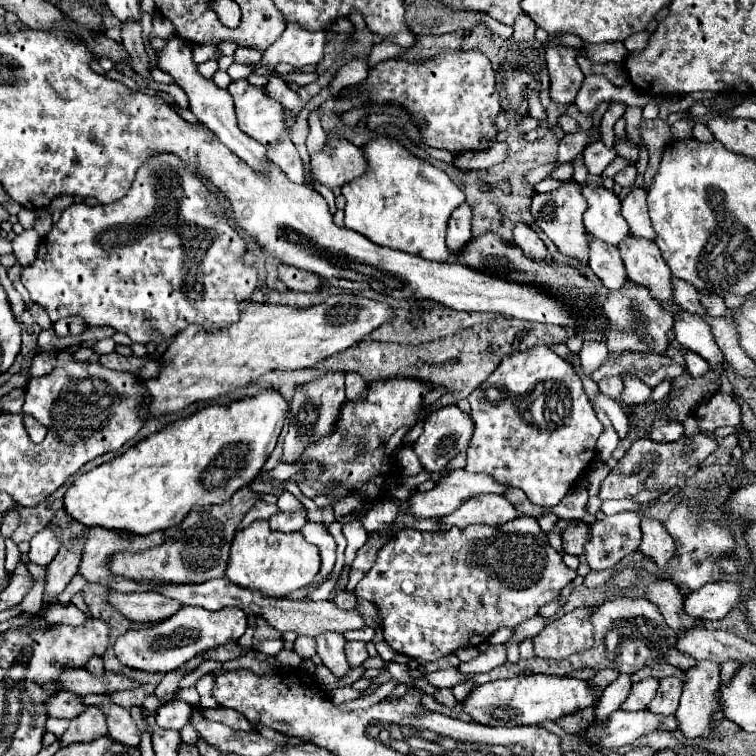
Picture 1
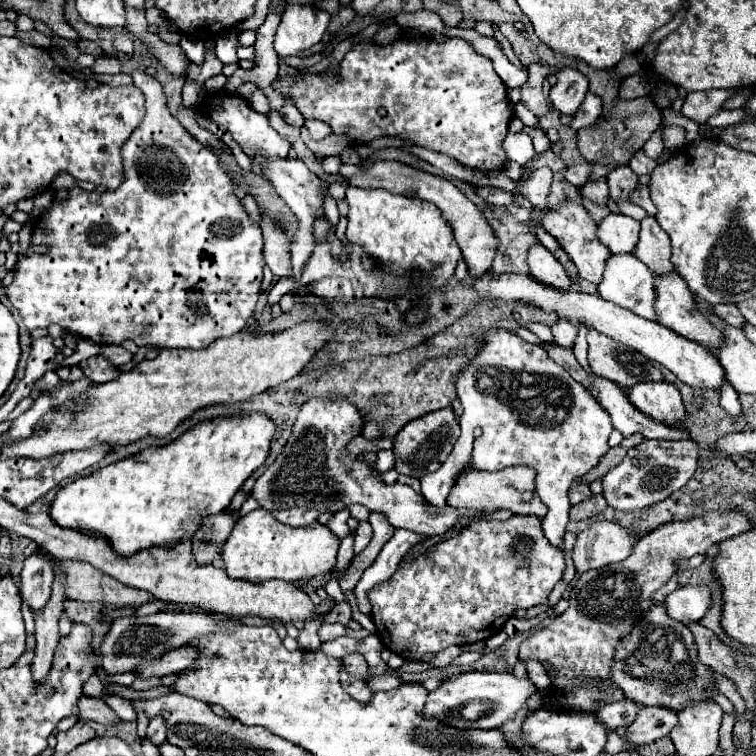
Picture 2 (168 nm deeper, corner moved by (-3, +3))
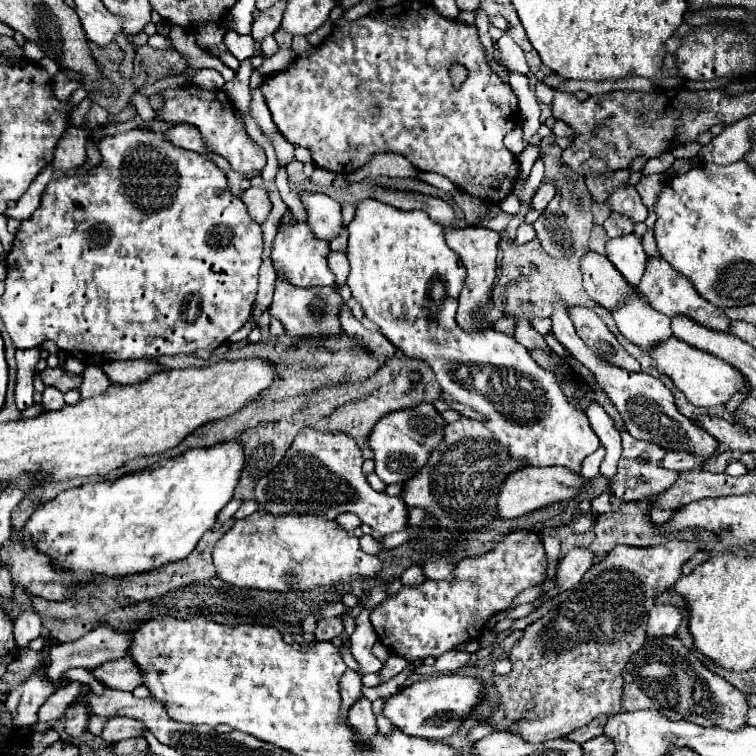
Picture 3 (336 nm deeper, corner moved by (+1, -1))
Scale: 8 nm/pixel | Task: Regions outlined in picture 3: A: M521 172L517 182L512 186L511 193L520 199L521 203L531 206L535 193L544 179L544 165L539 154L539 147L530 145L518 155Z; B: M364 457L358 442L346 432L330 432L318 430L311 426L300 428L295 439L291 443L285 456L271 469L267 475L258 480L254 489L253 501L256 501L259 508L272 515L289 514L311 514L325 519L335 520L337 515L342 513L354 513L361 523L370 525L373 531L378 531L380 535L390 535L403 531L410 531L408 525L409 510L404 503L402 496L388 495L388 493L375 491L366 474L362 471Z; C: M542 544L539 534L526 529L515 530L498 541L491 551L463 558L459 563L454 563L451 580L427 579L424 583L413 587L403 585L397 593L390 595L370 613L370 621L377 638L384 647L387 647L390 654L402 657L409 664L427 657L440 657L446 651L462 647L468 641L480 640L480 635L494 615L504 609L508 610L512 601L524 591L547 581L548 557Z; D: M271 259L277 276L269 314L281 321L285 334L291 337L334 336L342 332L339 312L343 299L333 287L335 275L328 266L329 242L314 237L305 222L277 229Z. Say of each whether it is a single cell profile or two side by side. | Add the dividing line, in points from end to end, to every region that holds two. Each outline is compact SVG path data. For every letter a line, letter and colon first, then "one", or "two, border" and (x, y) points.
A: two, border (539, 158), (531, 166), (527, 177), (517, 182)
B: one
C: one
D: two, border (278, 275), (282, 275), (297, 286), (332, 286)

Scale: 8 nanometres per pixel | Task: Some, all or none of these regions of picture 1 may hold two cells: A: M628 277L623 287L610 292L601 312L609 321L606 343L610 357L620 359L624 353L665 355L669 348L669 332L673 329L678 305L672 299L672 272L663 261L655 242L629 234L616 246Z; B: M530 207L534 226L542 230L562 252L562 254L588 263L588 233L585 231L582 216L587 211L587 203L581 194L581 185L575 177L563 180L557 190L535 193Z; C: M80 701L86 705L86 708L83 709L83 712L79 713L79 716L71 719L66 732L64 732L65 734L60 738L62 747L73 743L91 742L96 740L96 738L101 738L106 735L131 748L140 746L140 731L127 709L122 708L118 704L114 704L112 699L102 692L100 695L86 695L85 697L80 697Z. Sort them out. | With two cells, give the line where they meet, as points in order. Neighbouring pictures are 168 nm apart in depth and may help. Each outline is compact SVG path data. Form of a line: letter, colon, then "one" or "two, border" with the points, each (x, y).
A: two, border (627, 277), (646, 285), (656, 299), (674, 312)
B: one
C: two, border (86, 705), (97, 704), (102, 708), (106, 715), (108, 734)

